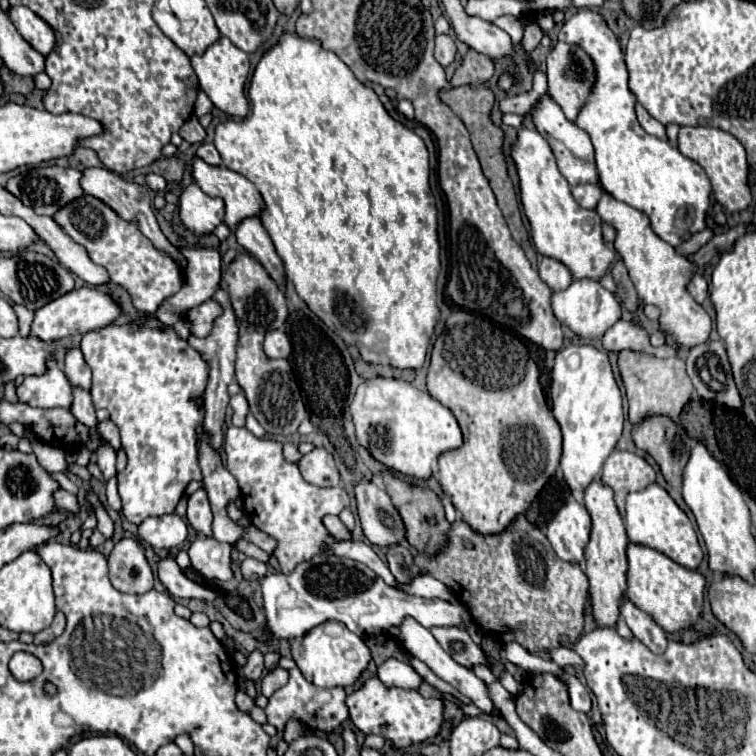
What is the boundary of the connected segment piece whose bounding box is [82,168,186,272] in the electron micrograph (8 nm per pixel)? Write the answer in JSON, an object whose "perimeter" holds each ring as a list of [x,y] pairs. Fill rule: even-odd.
{"perimeter":[[[86,168],[84,170],[84,176],[82,176],[82,188],[86,194],[102,200],[108,208],[112,208],[122,220],[130,222],[130,224],[136,224],[138,230],[154,244],[154,248],[162,250],[164,254],[168,254],[178,266],[182,272],[186,272],[186,258],[180,254],[178,248],[174,248],[168,238],[162,234],[162,230],[158,228],[158,222],[156,222],[156,216],[152,212],[152,202],[150,202],[150,196],[148,196],[148,188],[144,186],[138,186],[134,182],[128,182],[124,180],[122,176],[114,174],[114,172],[108,172],[104,168]]]}

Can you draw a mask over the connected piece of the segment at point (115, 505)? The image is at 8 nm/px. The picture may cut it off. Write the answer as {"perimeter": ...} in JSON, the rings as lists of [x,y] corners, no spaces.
{"perimeter":[[[116,476],[112,477],[106,482],[106,497],[108,507],[120,512],[122,509],[122,501],[118,493]]]}

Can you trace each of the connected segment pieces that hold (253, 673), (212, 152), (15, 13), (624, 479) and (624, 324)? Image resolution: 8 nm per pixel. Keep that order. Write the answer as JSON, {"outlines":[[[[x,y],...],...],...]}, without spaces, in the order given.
{"outlines":[[[[254,650],[250,656],[248,656],[248,662],[244,668],[240,668],[240,672],[244,676],[248,676],[250,680],[258,680],[262,674],[264,674],[264,654],[260,650]]],[[[200,144],[196,154],[198,154],[198,158],[202,158],[210,166],[220,166],[222,164],[222,158],[220,158],[220,154],[218,154],[214,144]]],[[[14,6],[8,12],[12,24],[16,26],[16,30],[22,34],[22,38],[36,48],[42,56],[46,56],[52,48],[54,48],[54,32],[52,28],[38,18],[30,8],[26,6]]],[[[614,450],[608,456],[602,470],[602,484],[614,490],[614,500],[622,516],[624,516],[626,496],[630,492],[644,490],[654,482],[654,478],[656,472],[644,458],[624,450]]],[[[618,320],[612,328],[606,330],[602,336],[602,346],[606,352],[622,352],[622,350],[632,350],[632,352],[646,352],[654,356],[668,356],[662,352],[668,352],[668,348],[654,348],[648,342],[648,332],[644,326],[632,322],[632,320]]]]}

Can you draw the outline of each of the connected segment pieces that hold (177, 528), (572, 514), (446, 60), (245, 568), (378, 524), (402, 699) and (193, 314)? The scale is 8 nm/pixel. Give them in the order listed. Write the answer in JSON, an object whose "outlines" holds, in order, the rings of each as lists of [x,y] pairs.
{"outlines":[[[[176,514],[152,516],[138,526],[138,538],[152,548],[174,548],[186,540],[186,522]]],[[[578,502],[564,504],[548,522],[546,538],[550,540],[556,556],[570,564],[584,562],[584,548],[590,540],[590,514]]],[[[448,34],[436,36],[436,52],[434,52],[434,56],[436,56],[436,60],[438,60],[442,66],[448,66],[450,62],[454,62],[456,44],[454,44],[454,40],[452,40]]],[[[246,558],[241,563],[241,573],[244,579],[253,581],[258,578],[264,578],[268,574],[268,566],[260,560],[254,560],[254,558]]],[[[374,482],[356,486],[358,516],[366,538],[376,546],[394,546],[406,540],[404,522],[390,496]]],[[[378,676],[368,678],[356,692],[346,698],[350,720],[364,734],[378,734],[394,744],[394,750],[426,742],[440,734],[444,724],[444,702],[440,698],[424,698],[418,690],[386,686]]],[[[206,300],[204,304],[192,308],[186,314],[186,318],[192,324],[192,328],[190,328],[192,334],[196,334],[196,336],[208,336],[210,330],[212,330],[212,322],[220,316],[220,312],[222,312],[222,308],[214,300]]]]}

